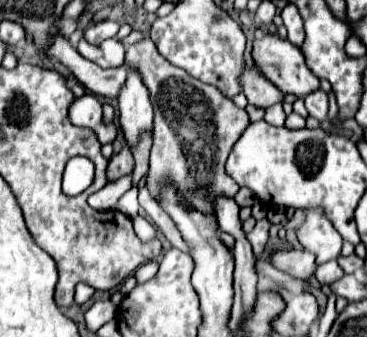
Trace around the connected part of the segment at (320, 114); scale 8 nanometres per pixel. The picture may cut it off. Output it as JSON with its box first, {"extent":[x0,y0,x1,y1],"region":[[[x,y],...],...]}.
{"extent":[305,91,329,121],"region":[[[315,91],[311,95],[307,95],[305,99],[305,107],[309,111],[309,115],[313,115],[315,119],[319,121],[325,121],[327,119],[327,111],[329,111],[329,99],[327,99],[327,93],[325,91]]]}

